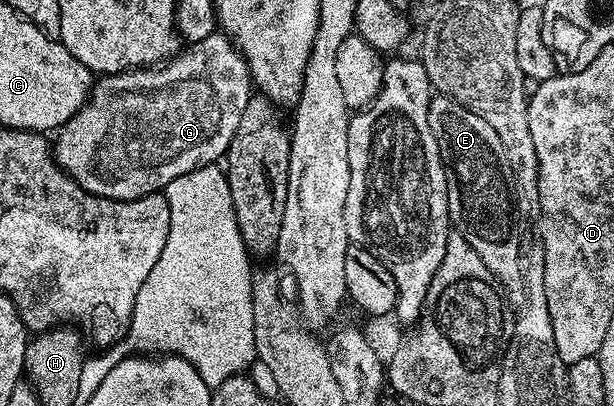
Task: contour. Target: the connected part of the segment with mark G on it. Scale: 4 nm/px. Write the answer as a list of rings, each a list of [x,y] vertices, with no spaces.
[[[214,31],[211,36],[204,38],[199,44],[191,44],[185,50],[170,57],[161,66],[147,66],[145,68],[128,68],[125,72],[112,72],[93,81],[86,104],[71,120],[64,122],[57,129],[55,140],[52,140],[54,160],[58,167],[71,176],[72,179],[93,196],[103,196],[109,200],[138,200],[142,196],[152,196],[161,193],[180,174],[188,174],[203,164],[214,164],[225,157],[228,146],[232,142],[232,134],[236,134],[236,126],[240,126],[240,118],[244,115],[244,106],[248,106],[252,95],[252,81],[246,60],[221,31]]]

